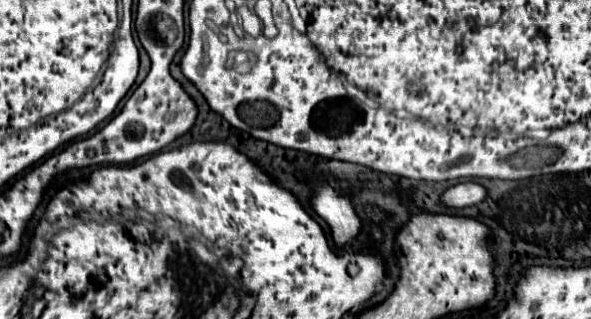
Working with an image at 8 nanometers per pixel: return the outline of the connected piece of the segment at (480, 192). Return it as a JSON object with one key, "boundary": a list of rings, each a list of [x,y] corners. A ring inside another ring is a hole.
{"boundary":[[[459,183],[455,187],[449,187],[441,195],[441,205],[453,207],[453,209],[463,209],[463,207],[471,207],[471,205],[479,203],[481,199],[485,199],[485,189],[481,185],[477,185],[477,183]]]}

